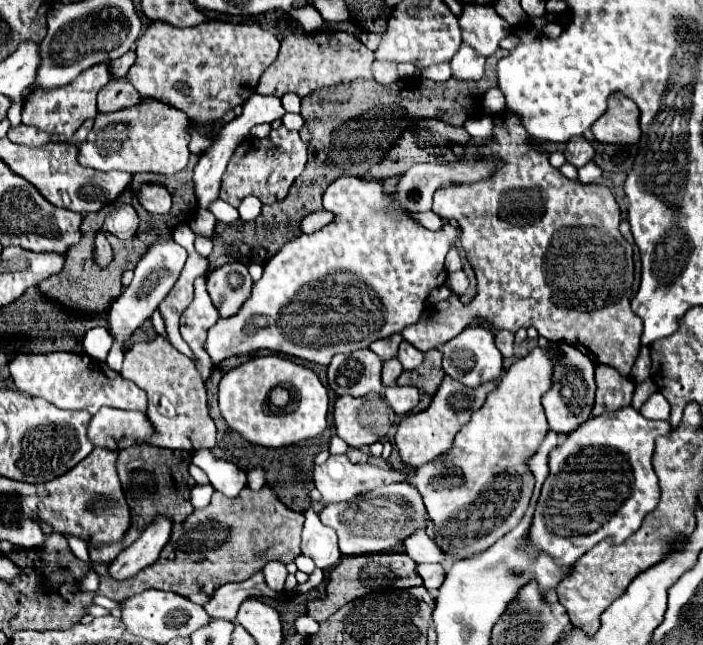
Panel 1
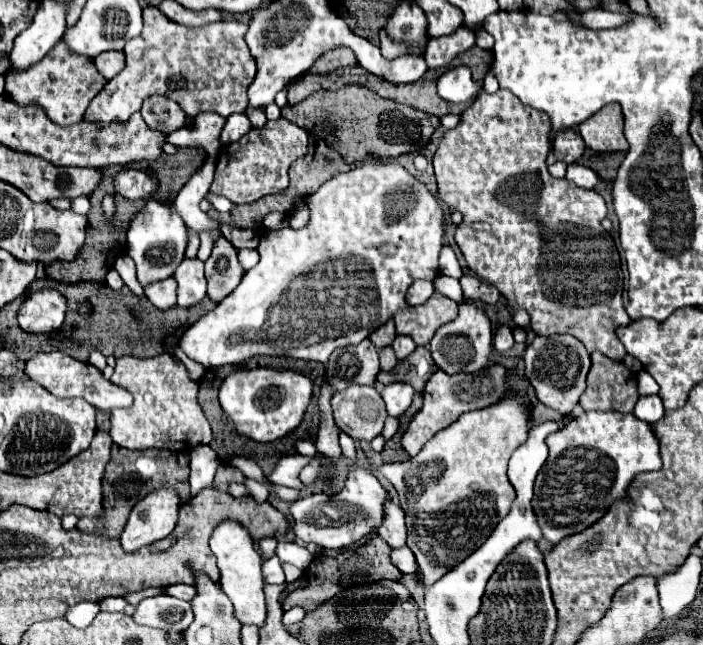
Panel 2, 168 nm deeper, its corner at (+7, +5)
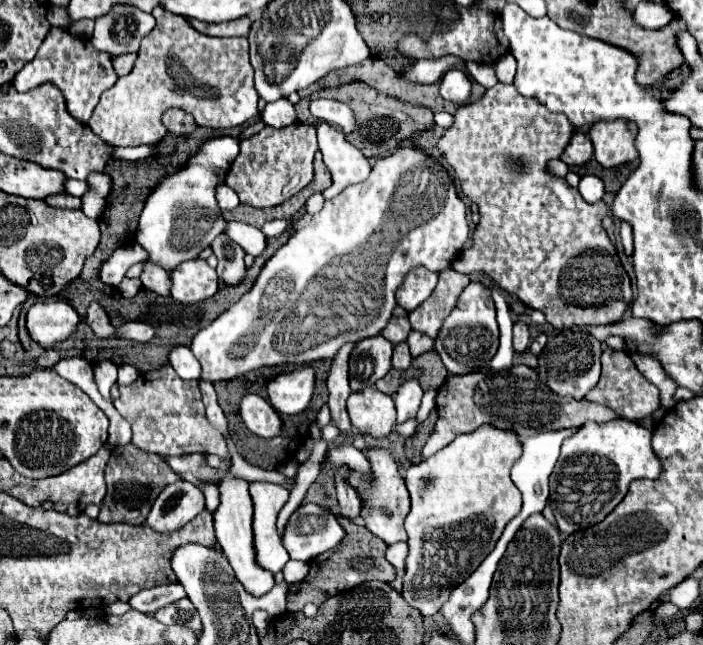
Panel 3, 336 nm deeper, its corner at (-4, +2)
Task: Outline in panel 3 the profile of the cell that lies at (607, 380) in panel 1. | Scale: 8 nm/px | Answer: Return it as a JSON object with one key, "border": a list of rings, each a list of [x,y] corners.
{"border":[[[610,347],[604,349],[602,353],[602,377],[596,389],[592,389],[592,393],[588,393],[586,399],[600,403],[604,407],[610,407],[618,417],[628,421],[640,421],[642,417],[648,417],[660,407],[660,391],[656,389],[656,385],[652,385],[638,371],[634,361],[624,351],[614,351]]]}

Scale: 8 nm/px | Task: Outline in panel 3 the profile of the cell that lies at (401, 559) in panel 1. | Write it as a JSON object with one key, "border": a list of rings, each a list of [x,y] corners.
{"border":[[[344,521],[344,529],[348,529],[348,537],[344,537],[344,541],[336,549],[310,561],[310,573],[300,583],[300,589],[296,593],[288,593],[288,611],[290,613],[302,611],[302,607],[306,603],[314,603],[320,607],[326,599],[330,599],[338,591],[352,589],[364,581],[380,579],[380,581],[390,583],[396,579],[396,569],[384,557],[388,545],[384,541],[380,541],[380,537],[374,537],[372,531],[368,531],[362,525],[356,525],[354,521]]]}

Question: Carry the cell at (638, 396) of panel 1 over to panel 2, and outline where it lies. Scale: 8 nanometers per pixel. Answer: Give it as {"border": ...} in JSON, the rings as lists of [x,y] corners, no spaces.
{"border":[[[641,370],[637,376],[639,376],[639,394],[641,396],[645,396],[645,394],[649,396],[649,394],[657,394],[659,392],[657,382],[645,370]]]}

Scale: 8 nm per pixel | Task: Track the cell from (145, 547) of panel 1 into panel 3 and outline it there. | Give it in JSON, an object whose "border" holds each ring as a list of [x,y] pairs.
{"border":[[[176,481],[166,485],[166,489],[156,497],[146,519],[146,527],[156,533],[172,533],[182,529],[202,511],[204,493],[188,481]]]}

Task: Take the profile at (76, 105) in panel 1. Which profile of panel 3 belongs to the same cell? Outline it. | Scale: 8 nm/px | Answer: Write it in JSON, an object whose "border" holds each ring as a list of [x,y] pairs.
{"border":[[[52,27],[48,37],[44,39],[44,43],[40,45],[36,57],[28,65],[24,65],[24,69],[20,69],[20,73],[16,73],[12,85],[16,91],[26,93],[44,83],[52,83],[62,91],[66,105],[68,105],[68,113],[76,121],[88,123],[100,95],[106,89],[110,89],[118,79],[118,75],[112,69],[110,59],[112,59],[110,55],[104,55],[98,49],[94,49],[90,39],[86,39],[86,37],[78,39],[78,37],[70,35],[66,29]]]}

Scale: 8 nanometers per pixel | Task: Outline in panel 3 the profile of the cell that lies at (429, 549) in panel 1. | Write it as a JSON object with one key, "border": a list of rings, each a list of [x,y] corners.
{"border":[[[366,449],[364,451],[366,457],[370,457],[372,463],[372,473],[374,473],[374,481],[368,485],[362,481],[360,473],[352,471],[352,485],[356,485],[360,497],[362,497],[362,517],[364,517],[364,525],[382,541],[386,541],[388,545],[392,543],[400,543],[400,541],[408,541],[408,535],[404,531],[404,517],[410,511],[410,495],[408,489],[404,485],[404,479],[398,471],[398,465],[392,457],[390,451],[384,449]]]}

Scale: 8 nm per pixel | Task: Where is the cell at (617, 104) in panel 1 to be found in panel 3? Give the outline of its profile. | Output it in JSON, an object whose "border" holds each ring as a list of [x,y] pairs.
{"border":[[[628,119],[594,123],[588,135],[594,143],[594,157],[602,167],[624,165],[638,157],[634,149],[636,125]]]}

